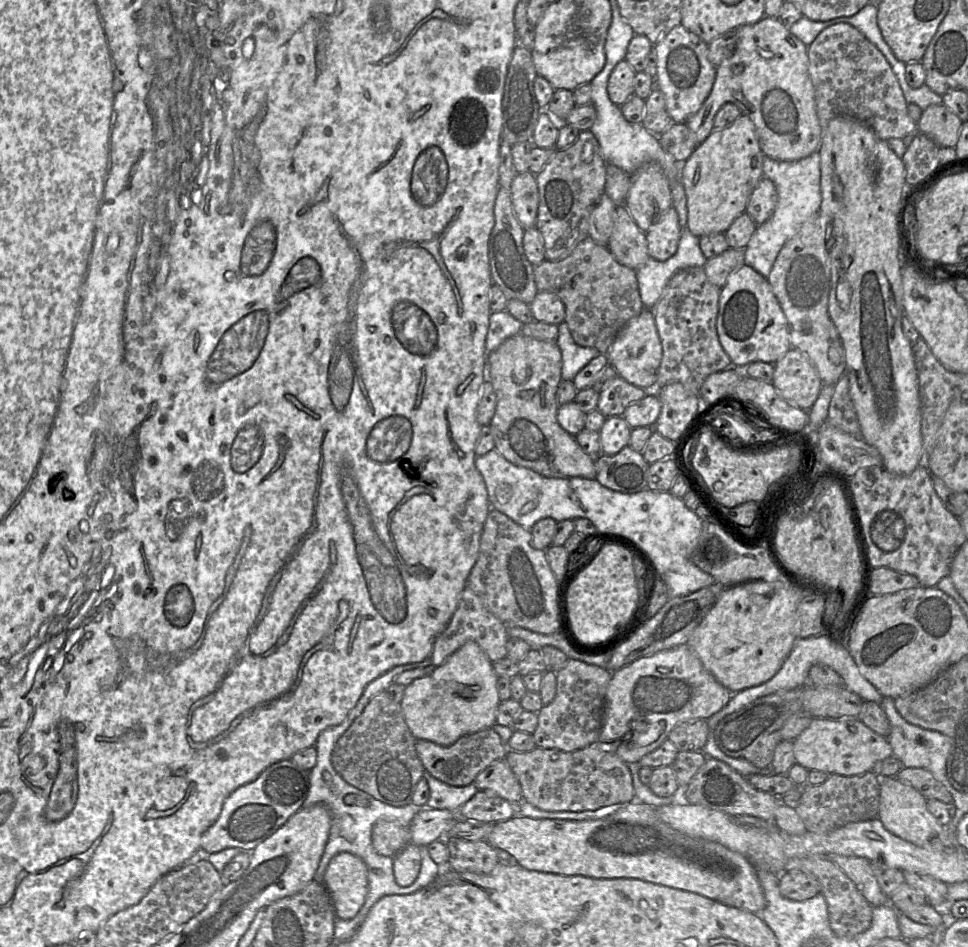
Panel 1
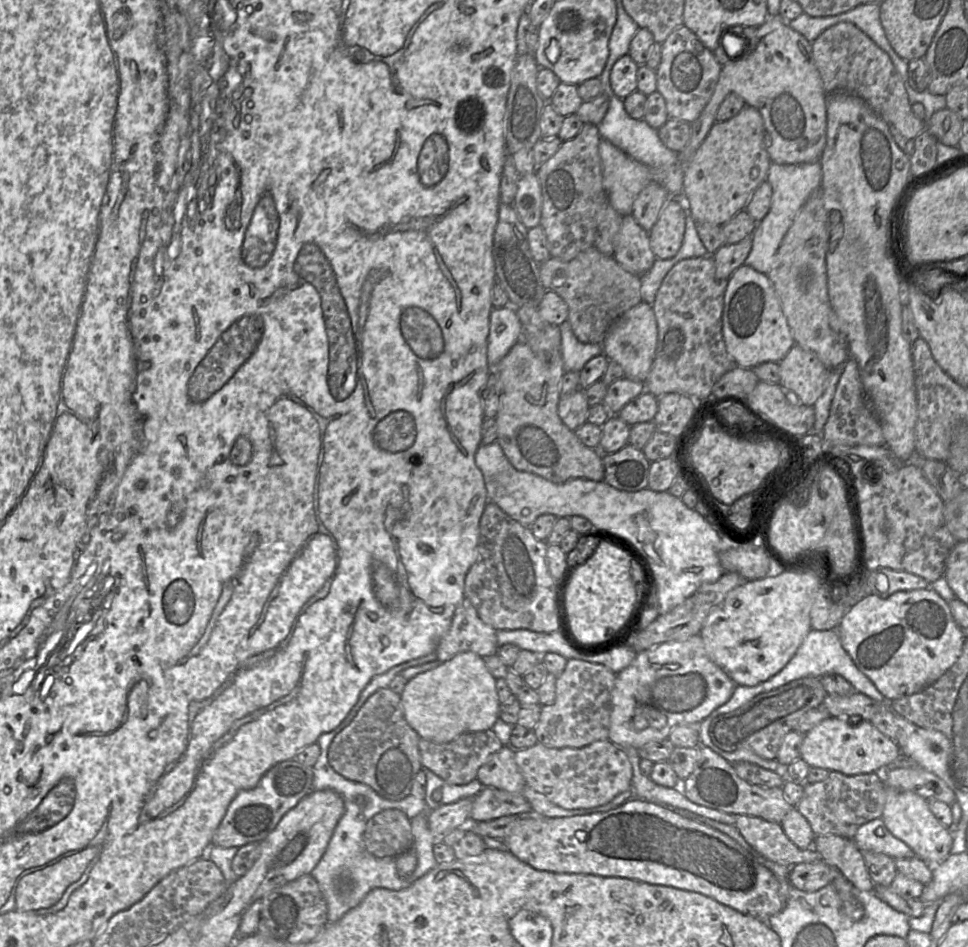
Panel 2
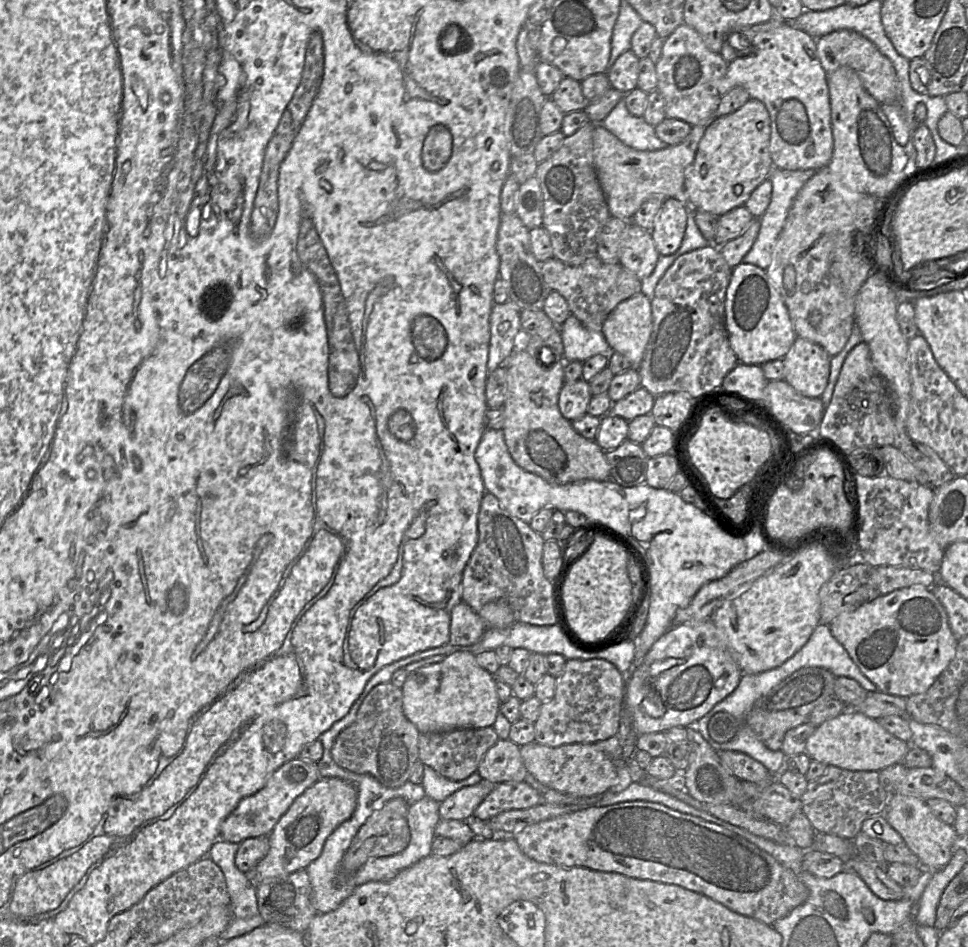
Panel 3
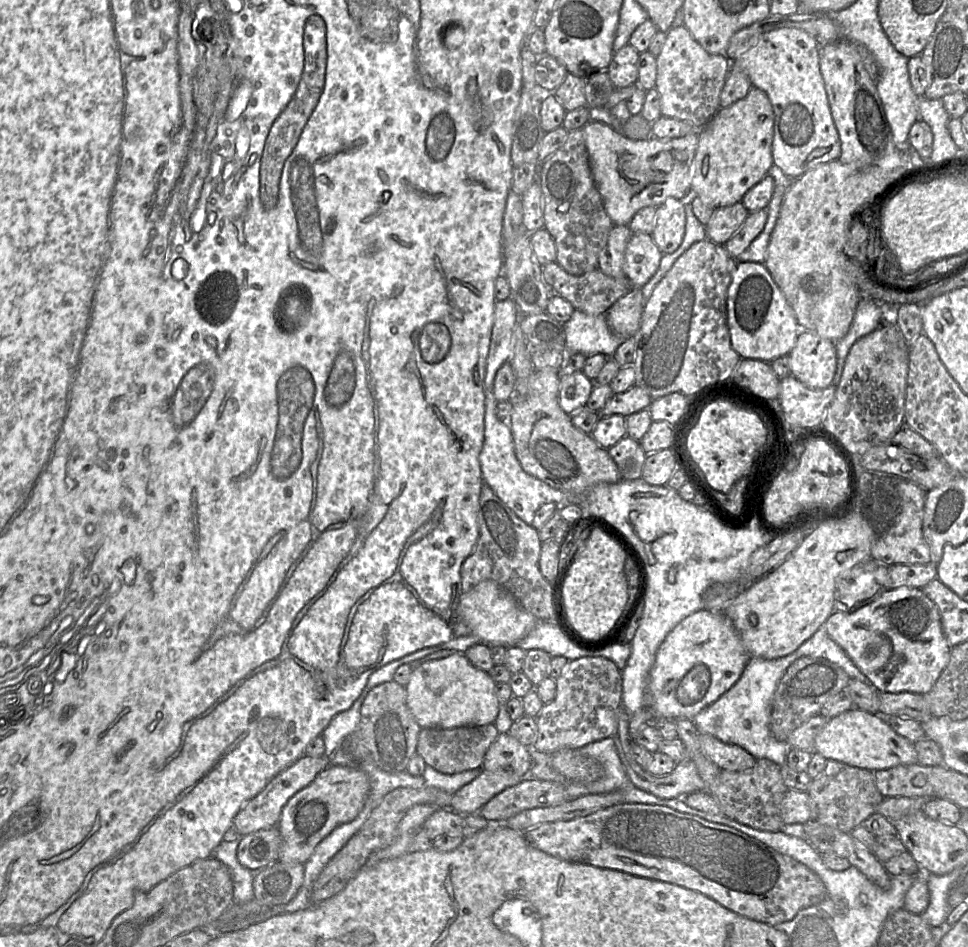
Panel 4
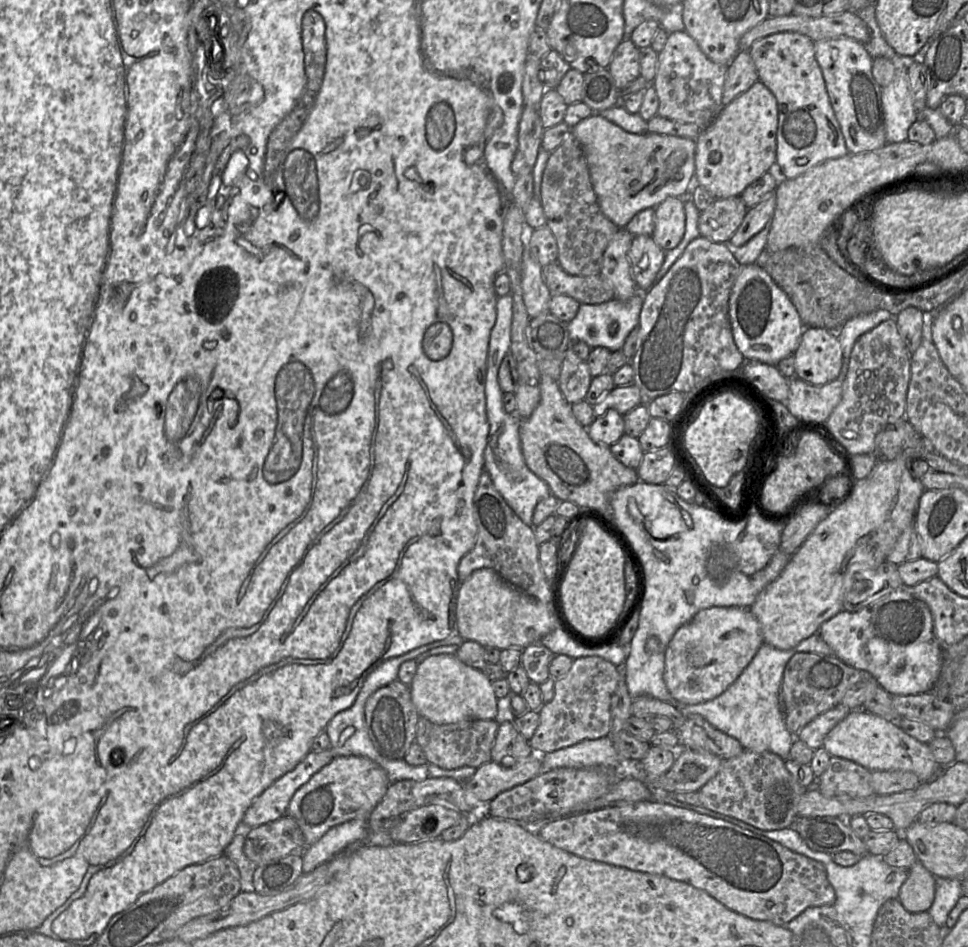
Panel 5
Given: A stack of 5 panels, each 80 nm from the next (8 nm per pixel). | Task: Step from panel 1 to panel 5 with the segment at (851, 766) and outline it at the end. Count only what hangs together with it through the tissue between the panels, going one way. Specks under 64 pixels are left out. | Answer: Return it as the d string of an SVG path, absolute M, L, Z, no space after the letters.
M864 709L851 710L825 737L822 747L830 756L840 757L853 761L869 771L908 771L914 773L921 783L931 781L941 773L941 767L934 759L933 754L926 743L922 743L905 733L895 723L885 720Z

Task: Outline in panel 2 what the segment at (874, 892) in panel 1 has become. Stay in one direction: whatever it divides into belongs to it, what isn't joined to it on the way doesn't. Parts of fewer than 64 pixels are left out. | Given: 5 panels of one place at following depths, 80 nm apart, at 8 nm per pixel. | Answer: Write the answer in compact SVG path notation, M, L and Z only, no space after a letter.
M815 836L813 848L825 863L840 871L856 888L875 892L876 886L869 875L862 852L851 838Z

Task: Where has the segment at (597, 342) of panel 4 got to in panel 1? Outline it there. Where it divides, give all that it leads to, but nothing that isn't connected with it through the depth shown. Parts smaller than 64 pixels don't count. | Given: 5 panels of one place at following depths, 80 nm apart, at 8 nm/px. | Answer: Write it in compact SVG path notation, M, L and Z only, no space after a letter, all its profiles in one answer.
M564 321L558 325L556 344L562 356L562 380L572 381L578 372L599 354L594 348L576 344Z

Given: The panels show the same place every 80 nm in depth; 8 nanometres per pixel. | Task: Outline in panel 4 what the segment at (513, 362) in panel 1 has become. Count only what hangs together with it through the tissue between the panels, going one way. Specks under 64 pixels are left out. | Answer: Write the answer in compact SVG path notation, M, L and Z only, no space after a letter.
M534 370L527 381L527 394L514 392L509 401L512 412L509 426L516 457L522 469L568 496L570 503L579 505L579 497L599 483L621 480L618 467L591 434L575 427L571 415L559 404L560 370Z

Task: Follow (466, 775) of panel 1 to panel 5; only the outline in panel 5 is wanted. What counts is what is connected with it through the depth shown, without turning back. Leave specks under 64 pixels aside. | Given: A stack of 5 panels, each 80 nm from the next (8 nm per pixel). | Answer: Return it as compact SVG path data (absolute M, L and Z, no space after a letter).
M419 717L415 741L423 750L427 761L446 770L462 767L478 768L492 761L491 750L499 724L495 720L466 720L454 724L435 724Z

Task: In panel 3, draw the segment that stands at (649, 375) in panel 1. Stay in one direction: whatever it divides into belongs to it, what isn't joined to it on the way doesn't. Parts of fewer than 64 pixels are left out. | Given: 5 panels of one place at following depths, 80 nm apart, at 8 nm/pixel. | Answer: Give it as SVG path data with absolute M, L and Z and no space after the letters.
M642 292L619 303L603 323L601 332L611 352L625 356L638 368L653 329L651 300Z

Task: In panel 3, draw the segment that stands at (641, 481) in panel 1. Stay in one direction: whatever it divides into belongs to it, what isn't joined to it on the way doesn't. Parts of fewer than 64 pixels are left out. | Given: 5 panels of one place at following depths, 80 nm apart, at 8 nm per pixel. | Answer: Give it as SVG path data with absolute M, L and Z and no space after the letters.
M626 439L617 448L605 452L611 480L624 487L646 483L649 457L640 444Z

